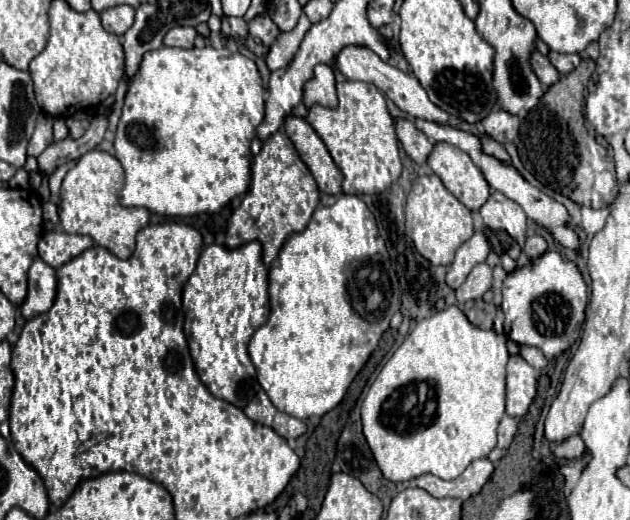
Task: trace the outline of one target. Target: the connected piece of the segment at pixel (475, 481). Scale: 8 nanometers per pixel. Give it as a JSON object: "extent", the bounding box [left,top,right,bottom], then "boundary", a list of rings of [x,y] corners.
{"extent":[415,457,493,501],"boundary":[[[483,457],[473,461],[457,479],[445,481],[427,473],[417,477],[415,485],[431,493],[433,497],[457,497],[465,501],[481,491],[481,487],[487,483],[491,473],[493,473],[493,463],[487,457]]]}

